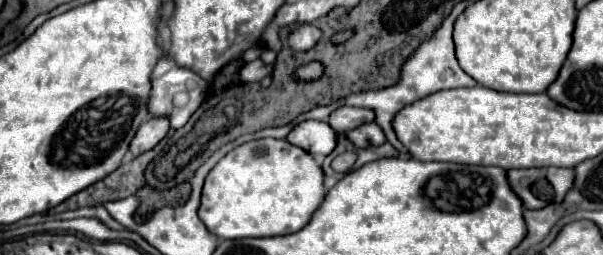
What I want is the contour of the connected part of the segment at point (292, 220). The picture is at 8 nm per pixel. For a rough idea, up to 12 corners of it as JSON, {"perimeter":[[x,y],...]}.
{"perimeter":[[285,139],[229,151],[199,219],[221,239],[303,229],[323,171]]}

